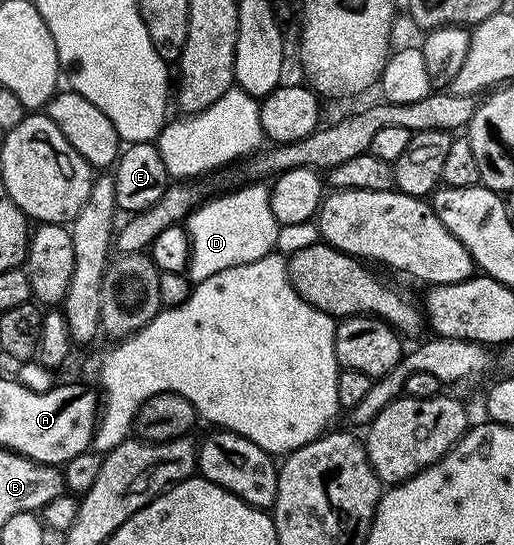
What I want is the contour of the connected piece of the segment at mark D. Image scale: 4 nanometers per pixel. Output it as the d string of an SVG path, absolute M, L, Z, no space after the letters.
M247 182L244 188L235 188L224 196L215 196L198 205L185 221L187 236L191 239L191 261L187 264L186 275L198 282L205 278L213 278L213 274L221 274L221 270L229 270L229 266L241 266L245 262L257 262L257 258L265 258L276 251L275 243L279 240L281 226L273 218L271 209L271 193L263 182Z

